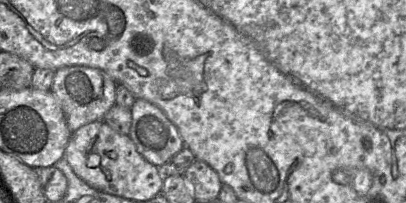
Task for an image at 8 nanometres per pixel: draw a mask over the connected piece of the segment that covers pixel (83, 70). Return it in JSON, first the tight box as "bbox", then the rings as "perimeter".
{"bbox":[51,66,117,133],"perimeter":[[[67,66],[55,71],[51,91],[57,98],[72,133],[80,127],[102,121],[106,113],[116,104],[117,83],[104,71],[85,66]]]}

